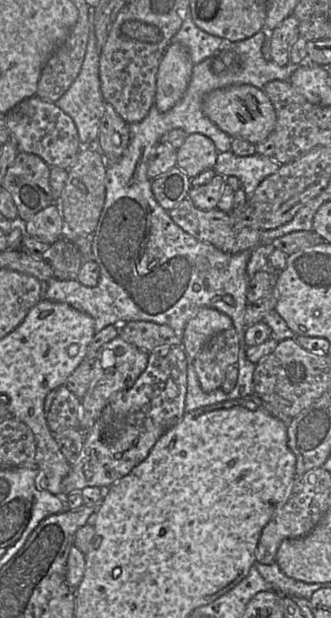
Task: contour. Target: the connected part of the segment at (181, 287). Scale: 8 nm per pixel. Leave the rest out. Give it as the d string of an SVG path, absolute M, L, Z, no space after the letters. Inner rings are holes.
M261 30L253 36L242 41L227 42L225 49L231 49L237 53L240 59L240 68L237 72L214 73L212 59L209 57L200 63L194 64L190 82L181 100L166 112L160 112L153 103L147 116L140 122L129 124L129 145L116 162L108 162L106 172L106 200L96 229L91 236L91 258L99 266L99 279L97 286L88 287L82 285L77 278L73 280L59 280L50 278L47 283L47 291L43 298L53 302L69 304L76 310L89 314L94 319L94 331L100 332L108 325L120 325L129 321L150 321L161 325L170 326L177 336L182 336L186 324L201 308L210 305L213 298L221 298L230 295L239 303L245 313L247 305L247 291L250 277L246 268L253 250L244 250L235 254L222 252L215 246L198 241L175 224L169 212L162 208L152 192L152 180L148 176L148 165L154 149L163 135L173 129L182 129L186 133L201 133L209 137L219 152L214 171L224 176L236 176L242 188L250 198L258 185L268 176L276 173L281 163L276 159L261 154L251 156L237 156L231 151L233 138L214 124L202 111L202 103L205 96L213 90L226 88L233 85L252 85L263 89L273 80L289 81L289 78L299 65L291 62L286 66L279 66L272 60L266 60L262 54L262 45L268 35L267 30ZM205 257L209 260L208 270L199 270L197 260Z

